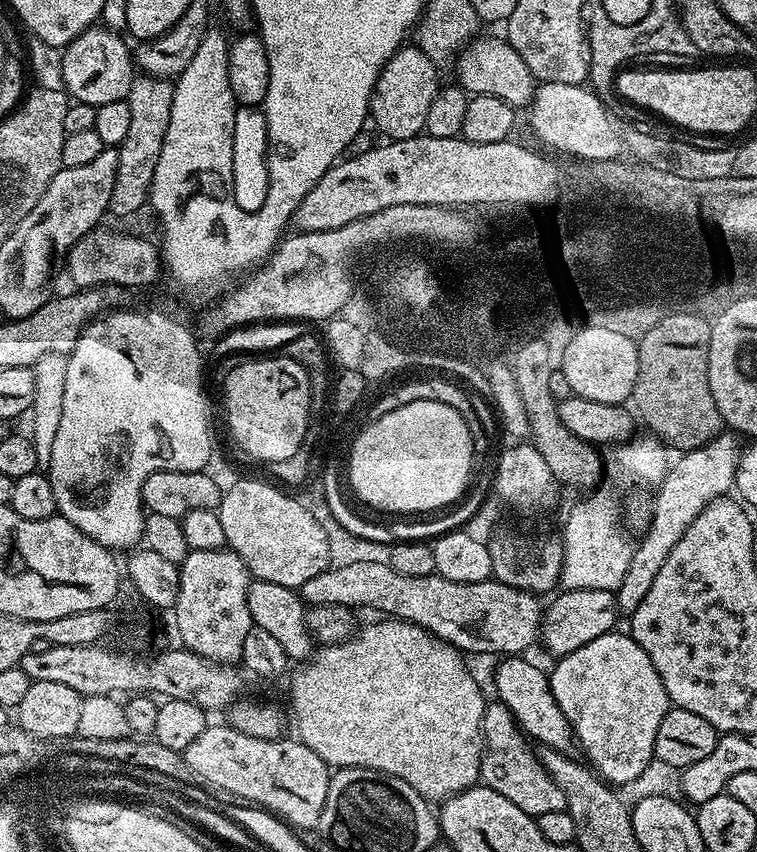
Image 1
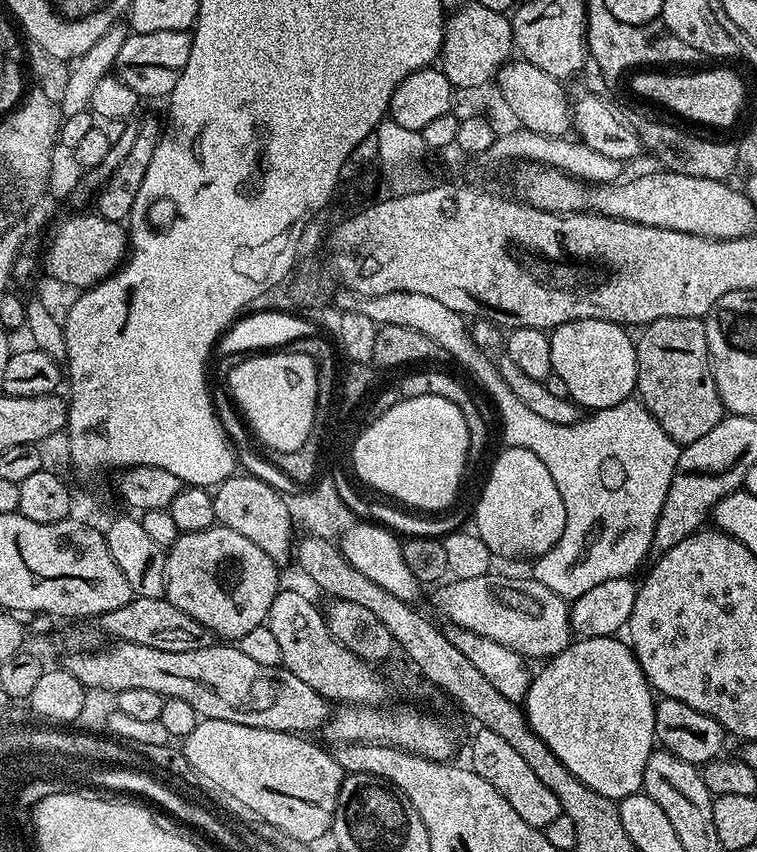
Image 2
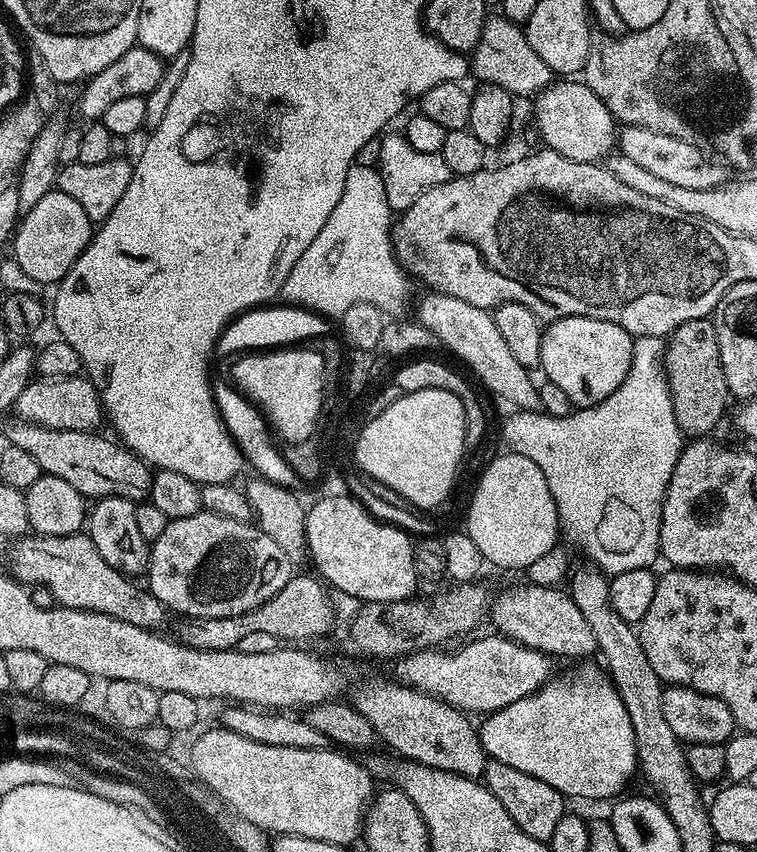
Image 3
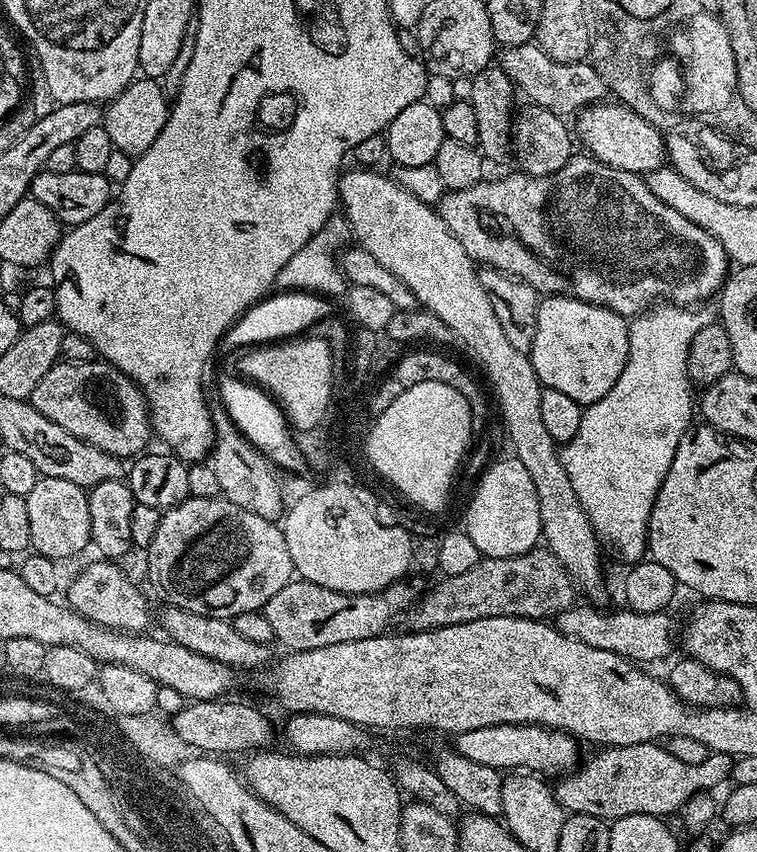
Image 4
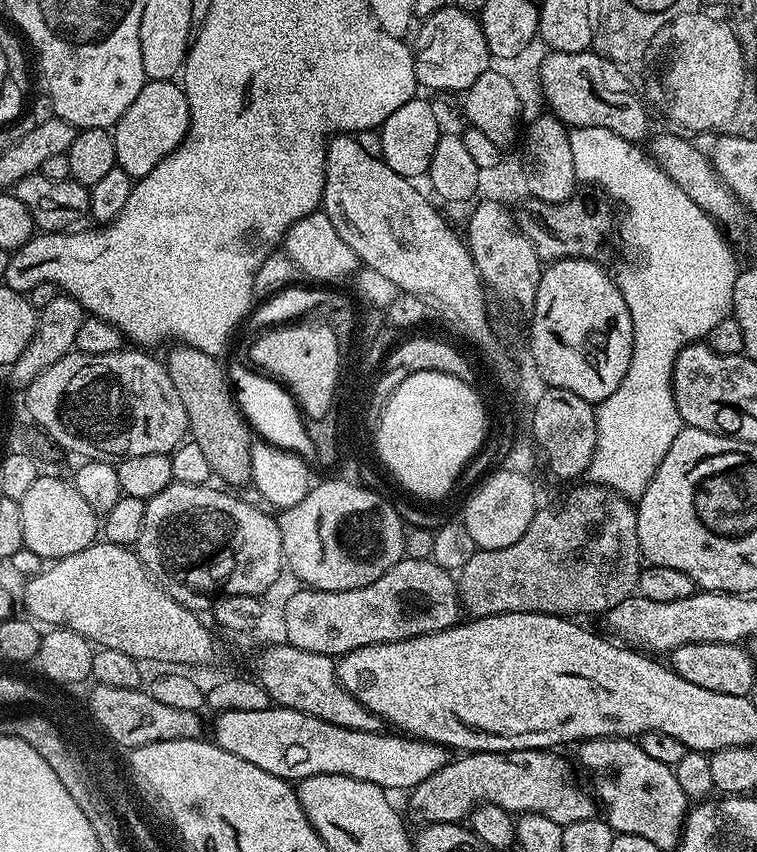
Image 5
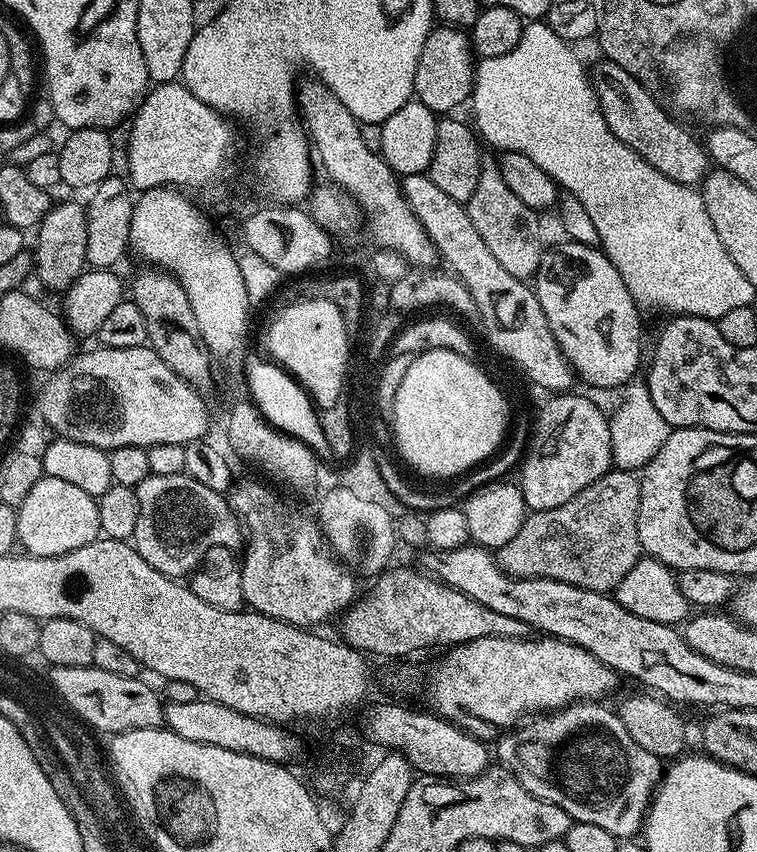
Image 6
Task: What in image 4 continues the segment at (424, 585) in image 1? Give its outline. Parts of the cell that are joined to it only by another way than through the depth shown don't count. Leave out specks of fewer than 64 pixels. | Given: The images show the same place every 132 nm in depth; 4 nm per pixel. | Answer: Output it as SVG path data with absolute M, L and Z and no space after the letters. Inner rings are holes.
M573 606L568 608L565 612L559 612L557 616L554 618L554 627L557 628L562 634L566 634L570 638L578 638L578 642L586 642L586 646L594 646L594 650L610 650L614 654L618 654L619 656L623 656L625 660L630 660L633 662L639 662L641 665L648 666L648 663L651 660L664 660L668 655L672 652L672 647L677 647L678 644L678 624L676 628L676 624L674 621L668 617L669 613L667 611L655 612L654 614L638 614L637 612L633 612L631 610L623 610L624 612L604 612L608 610L601 610L596 606L587 606L588 608L580 608L581 606Z

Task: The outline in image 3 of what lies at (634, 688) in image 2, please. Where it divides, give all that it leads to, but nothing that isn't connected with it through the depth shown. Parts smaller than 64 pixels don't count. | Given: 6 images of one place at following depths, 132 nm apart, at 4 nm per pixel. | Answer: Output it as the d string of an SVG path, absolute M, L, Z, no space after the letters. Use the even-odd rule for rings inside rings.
M592 662L577 663L576 672L569 676L553 679L539 692L518 698L518 702L510 702L510 706L502 710L487 713L478 731L489 759L506 762L506 766L514 766L514 770L522 770L522 774L542 778L542 782L554 786L565 798L577 796L580 800L611 801L625 791L628 779L638 772L634 726L611 676L599 663L588 663Z

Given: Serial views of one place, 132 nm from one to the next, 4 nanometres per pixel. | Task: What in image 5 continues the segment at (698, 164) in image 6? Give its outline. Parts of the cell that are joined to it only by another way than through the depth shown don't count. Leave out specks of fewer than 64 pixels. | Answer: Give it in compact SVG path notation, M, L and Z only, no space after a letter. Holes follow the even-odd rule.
M594 50L549 51L547 55L540 64L540 88L552 107L549 108L551 115L572 128L605 128L633 142L649 139L650 113L644 101L626 83L619 64L605 60Z

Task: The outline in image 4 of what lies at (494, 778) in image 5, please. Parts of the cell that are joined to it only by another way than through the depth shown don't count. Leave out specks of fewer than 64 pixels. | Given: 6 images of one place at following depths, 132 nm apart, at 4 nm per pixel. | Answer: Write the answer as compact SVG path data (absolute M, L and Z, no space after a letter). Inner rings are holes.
M663 743L635 744L614 748L605 747L597 756L585 759L565 780L554 784L556 800L564 808L565 813L594 814L594 818L602 818L609 822L618 818L626 818L630 814L646 814L668 818L671 812L679 813L688 799L700 793L711 793L725 779L732 775L733 757L721 752L709 752L706 762L697 762L693 766L690 762L682 762L668 752Z

